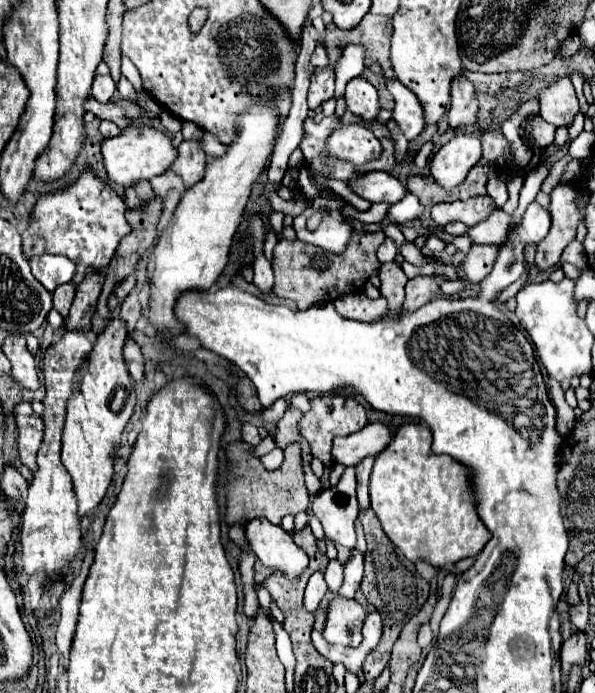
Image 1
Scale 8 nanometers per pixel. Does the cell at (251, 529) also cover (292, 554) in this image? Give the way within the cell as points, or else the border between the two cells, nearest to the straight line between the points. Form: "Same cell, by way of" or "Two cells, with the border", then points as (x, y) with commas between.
Same cell, by way of (271, 543)

